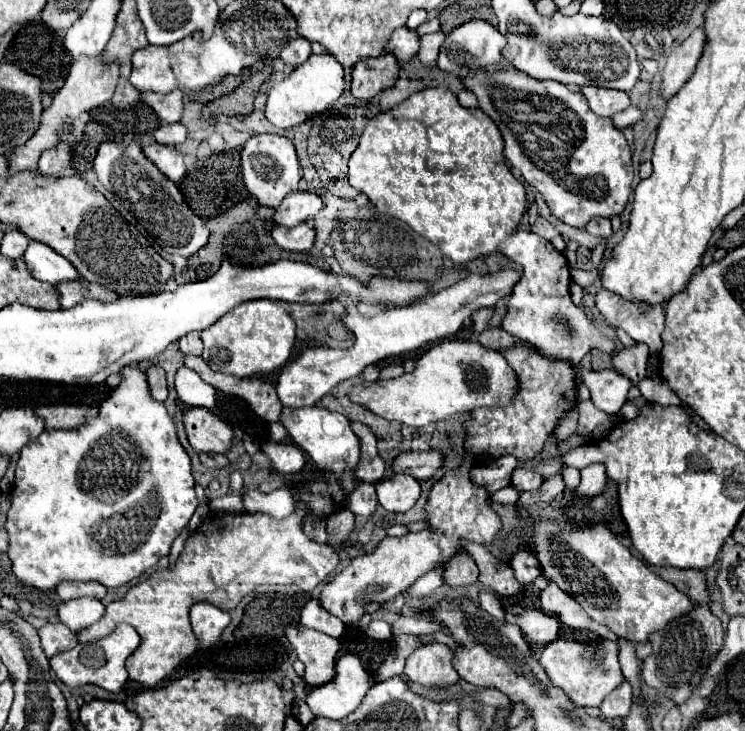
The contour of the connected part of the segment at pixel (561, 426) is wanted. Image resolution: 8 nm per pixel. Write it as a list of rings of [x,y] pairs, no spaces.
[[[572,408],[564,418],[558,420],[556,430],[552,432],[552,436],[556,438],[556,442],[562,442],[562,440],[570,438],[576,432],[576,428],[578,428],[578,410]]]

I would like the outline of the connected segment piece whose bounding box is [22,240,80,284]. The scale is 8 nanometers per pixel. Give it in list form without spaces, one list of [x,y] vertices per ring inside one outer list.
[[[30,240],[22,260],[26,262],[28,272],[40,282],[58,284],[58,282],[80,278],[76,268],[66,258],[58,256],[50,246],[40,244],[36,240]]]

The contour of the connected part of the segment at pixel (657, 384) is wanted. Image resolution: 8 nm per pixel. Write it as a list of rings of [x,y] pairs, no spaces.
[[[644,378],[636,384],[640,388],[642,396],[653,403],[662,404],[662,406],[670,406],[670,404],[680,404],[680,398],[668,388],[664,378]]]

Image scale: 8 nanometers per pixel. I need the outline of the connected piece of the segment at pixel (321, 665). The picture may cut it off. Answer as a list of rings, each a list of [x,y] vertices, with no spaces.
[[[292,624],[286,628],[288,640],[292,642],[298,658],[304,662],[304,682],[308,686],[318,686],[334,678],[334,664],[340,649],[340,641],[324,632]]]

